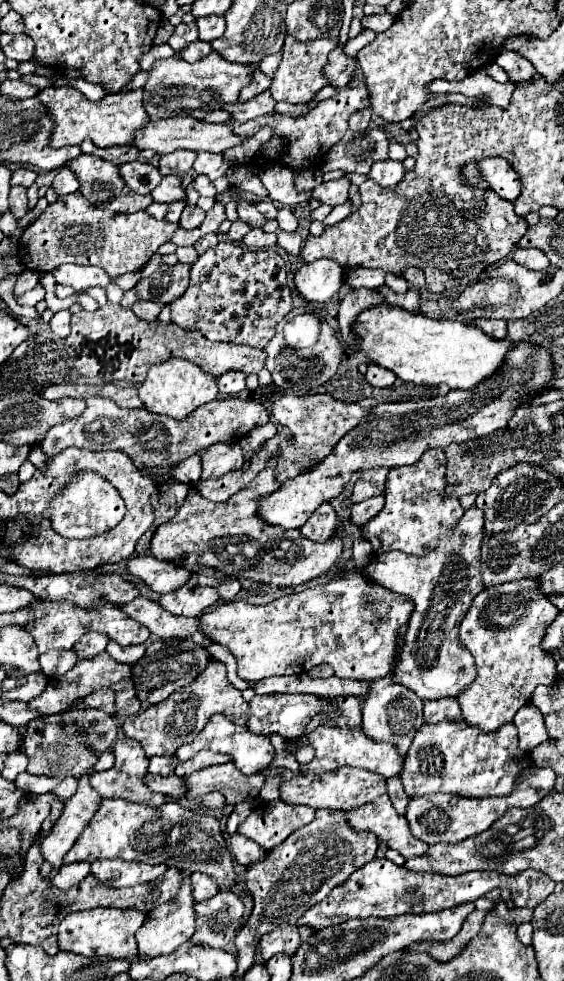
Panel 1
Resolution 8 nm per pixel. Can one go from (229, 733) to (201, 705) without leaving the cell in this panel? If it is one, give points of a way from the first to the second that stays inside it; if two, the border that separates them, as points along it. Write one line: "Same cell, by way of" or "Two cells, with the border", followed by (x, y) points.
Two cells, with the border (175, 756), (181, 745), (192, 743), (197, 738), (197, 735), (199, 735), (215, 713), (224, 715), (235, 725), (246, 726)

